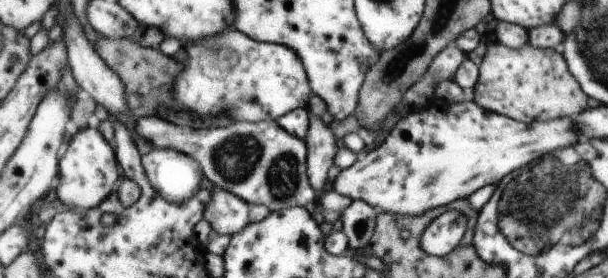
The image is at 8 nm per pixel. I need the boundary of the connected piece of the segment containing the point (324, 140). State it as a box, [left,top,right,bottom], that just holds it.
[303,117,336,195]

